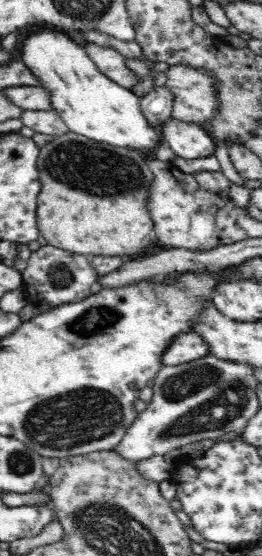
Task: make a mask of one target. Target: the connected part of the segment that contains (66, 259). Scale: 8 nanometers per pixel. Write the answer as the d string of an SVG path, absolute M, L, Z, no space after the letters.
M45 245L31 252L23 273L23 290L32 303L50 302L55 307L80 302L92 292L92 284L99 274L91 265L90 258L84 254L74 254L61 248Z

